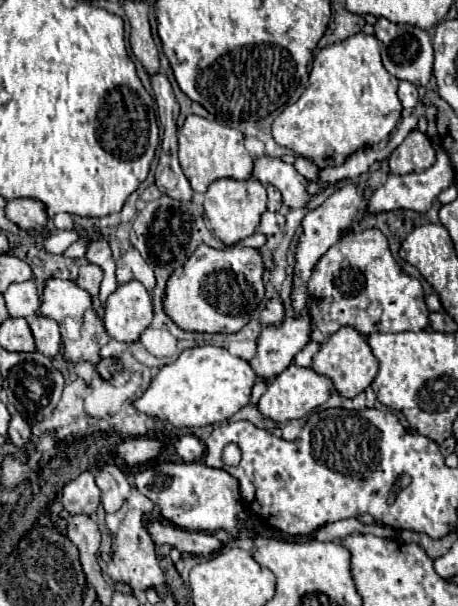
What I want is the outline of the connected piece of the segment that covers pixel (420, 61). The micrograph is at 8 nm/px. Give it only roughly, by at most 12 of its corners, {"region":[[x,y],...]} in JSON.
{"region":[[381,17],[383,65],[397,79],[427,85],[433,47],[427,31]]}

